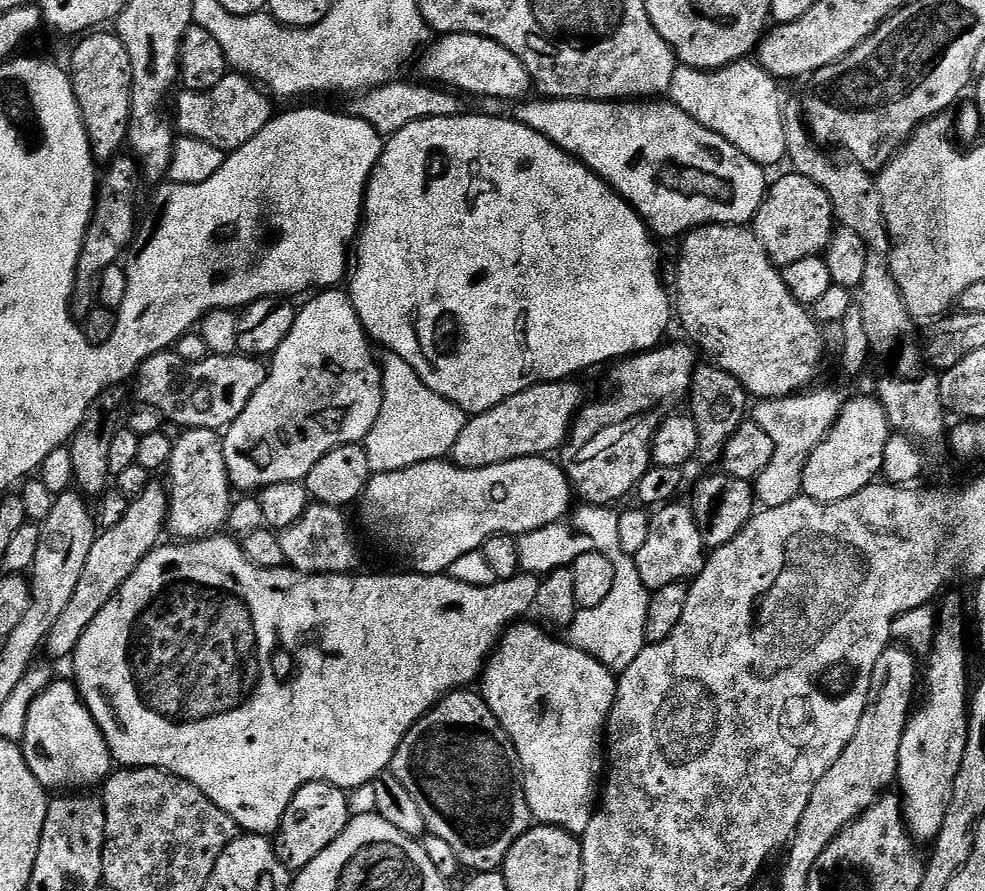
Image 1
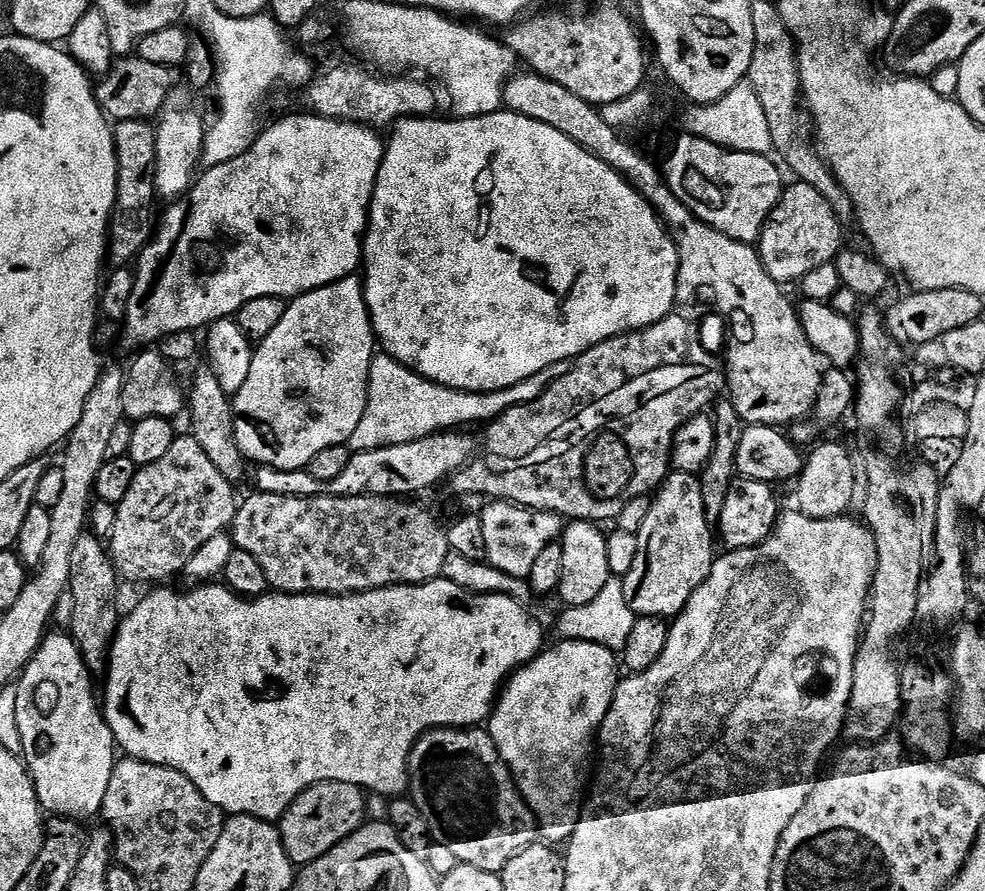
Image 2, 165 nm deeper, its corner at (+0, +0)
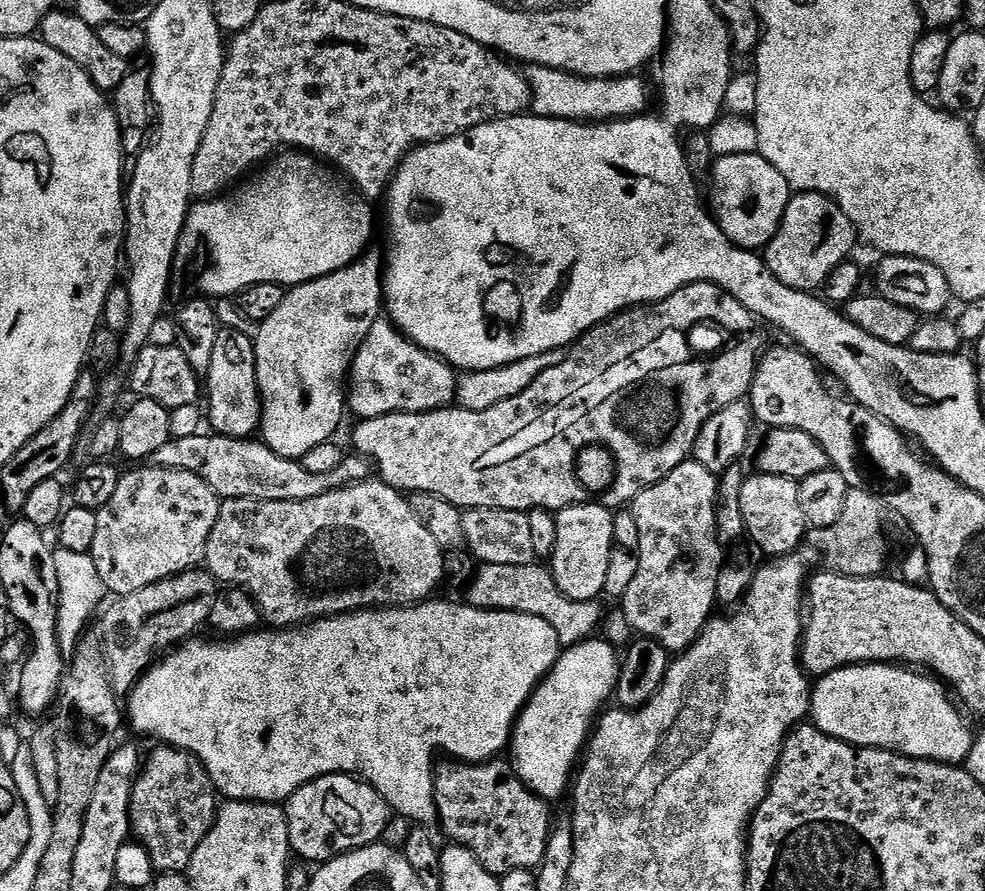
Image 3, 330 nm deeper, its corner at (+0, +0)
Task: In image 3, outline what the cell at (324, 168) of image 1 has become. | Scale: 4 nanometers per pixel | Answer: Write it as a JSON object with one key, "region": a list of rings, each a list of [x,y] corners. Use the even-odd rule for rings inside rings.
{"region":[[[296,150],[291,154],[277,155],[264,170],[261,176],[253,175],[245,188],[237,187],[219,198],[193,203],[188,209],[176,258],[181,265],[189,264],[196,271],[196,288],[201,297],[236,298],[246,289],[259,284],[305,284],[349,268],[369,251],[373,205],[365,200],[355,187],[345,183],[327,163],[311,154]]]}

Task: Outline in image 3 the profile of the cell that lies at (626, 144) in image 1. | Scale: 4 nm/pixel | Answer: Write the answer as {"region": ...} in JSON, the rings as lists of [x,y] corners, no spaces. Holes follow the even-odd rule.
{"region":[[[757,153],[719,157],[710,169],[710,211],[720,229],[740,248],[763,250],[775,238],[790,199],[786,178]]]}

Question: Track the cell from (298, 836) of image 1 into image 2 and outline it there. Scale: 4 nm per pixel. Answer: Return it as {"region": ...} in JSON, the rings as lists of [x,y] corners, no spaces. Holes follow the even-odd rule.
{"region":[[[352,783],[316,784],[302,793],[282,815],[278,827],[293,865],[307,866],[359,829],[366,818],[366,796]]]}

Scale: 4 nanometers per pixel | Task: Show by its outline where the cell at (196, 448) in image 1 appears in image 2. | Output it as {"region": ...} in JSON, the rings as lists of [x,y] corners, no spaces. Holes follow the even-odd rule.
{"region":[[[177,436],[163,458],[139,469],[125,500],[116,509],[117,521],[110,535],[110,551],[116,571],[125,581],[141,580],[147,586],[171,581],[168,580],[171,576],[179,577],[186,562],[190,562],[190,558],[194,558],[210,538],[231,529],[238,507],[238,496],[236,500],[236,492],[232,488],[235,488],[233,481],[222,474],[214,462],[210,462],[206,450],[202,450],[193,436]]]}

